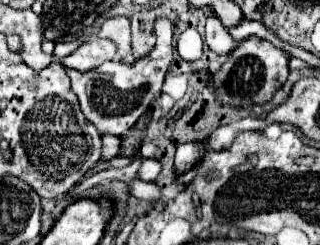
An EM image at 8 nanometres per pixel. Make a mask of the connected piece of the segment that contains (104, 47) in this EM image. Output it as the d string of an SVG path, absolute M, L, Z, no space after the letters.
M89 39L85 41L75 53L63 59L63 65L77 71L91 71L97 69L101 63L115 59L117 45L107 39Z

